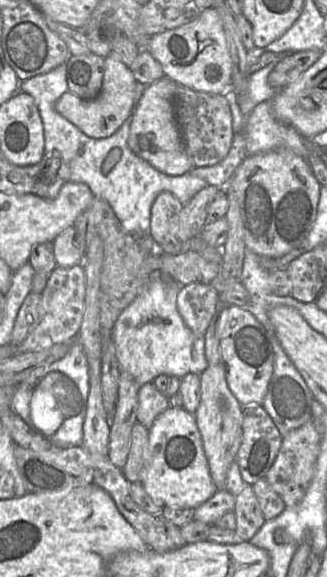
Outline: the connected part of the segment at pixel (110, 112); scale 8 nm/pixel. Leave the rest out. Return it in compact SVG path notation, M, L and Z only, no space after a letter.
M111 52L105 60L105 72L100 94L94 100L83 100L65 92L56 102L55 109L85 135L94 139L112 136L125 122L134 104L136 79L131 70L121 61L118 54Z

